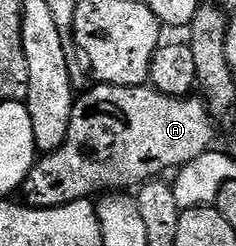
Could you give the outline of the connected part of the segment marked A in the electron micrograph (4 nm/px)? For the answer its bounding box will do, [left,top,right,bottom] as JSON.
[21,83,216,207]

